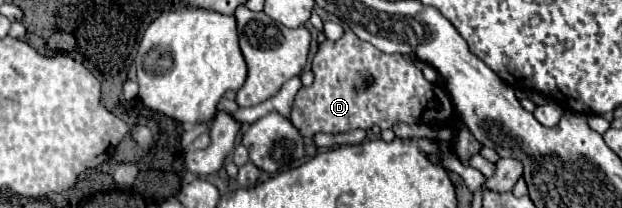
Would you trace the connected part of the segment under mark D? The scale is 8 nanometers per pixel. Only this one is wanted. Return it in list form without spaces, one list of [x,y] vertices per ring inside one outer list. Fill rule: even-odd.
[[[345,29],[345,35],[337,41],[325,39],[319,43],[319,49],[313,57],[313,73],[315,73],[315,79],[311,87],[299,89],[291,111],[291,123],[305,137],[313,137],[313,133],[345,133],[353,129],[371,129],[373,125],[379,125],[381,129],[391,129],[399,121],[443,125],[455,117],[453,103],[443,87],[429,83],[423,77],[421,69],[417,69],[403,55],[387,55],[375,49],[371,43],[361,41],[351,29]],[[365,75],[375,77],[375,83],[371,87],[363,87]]]

